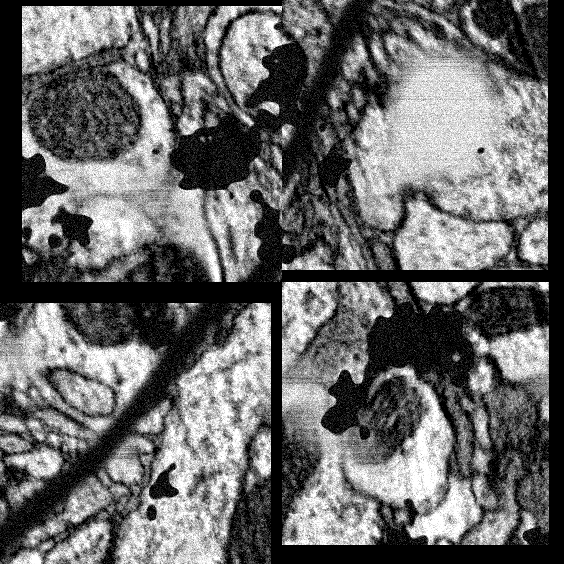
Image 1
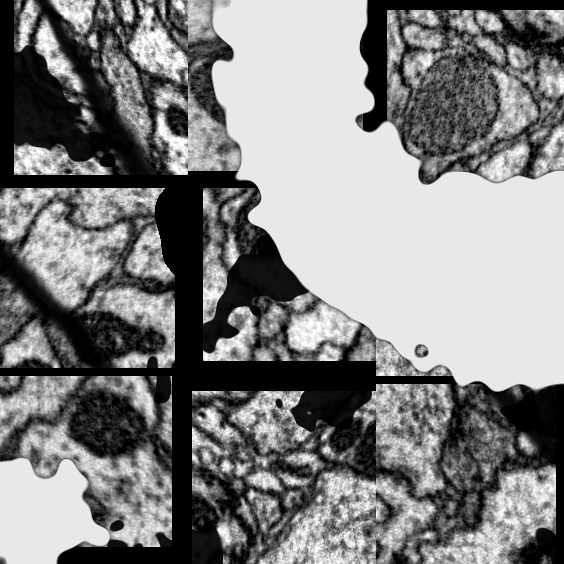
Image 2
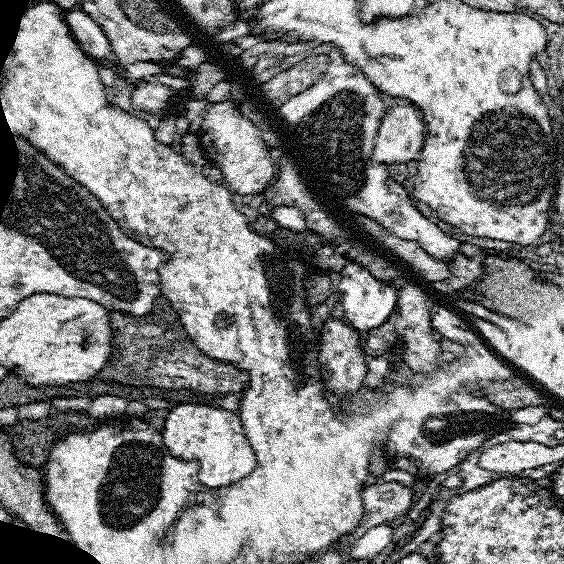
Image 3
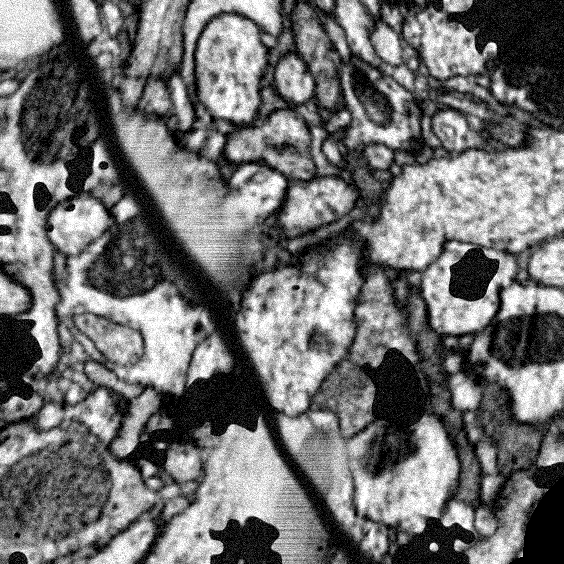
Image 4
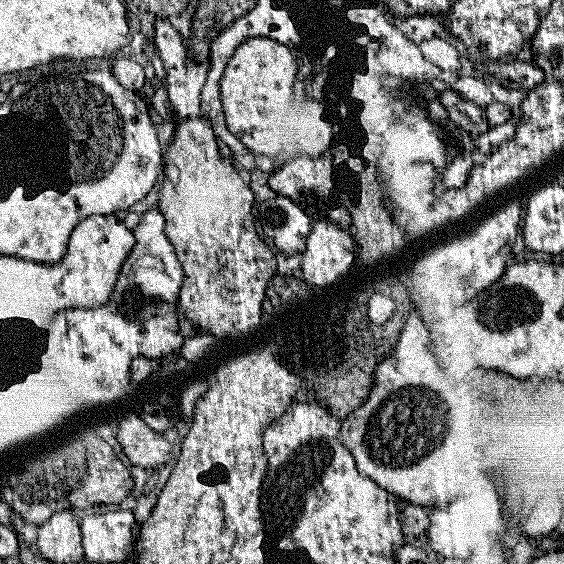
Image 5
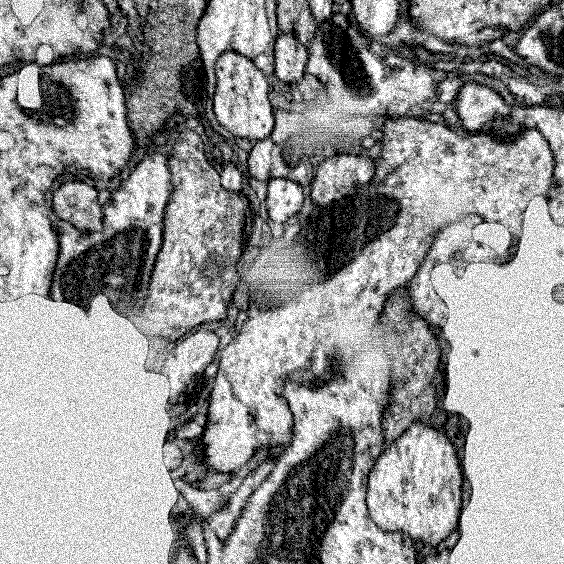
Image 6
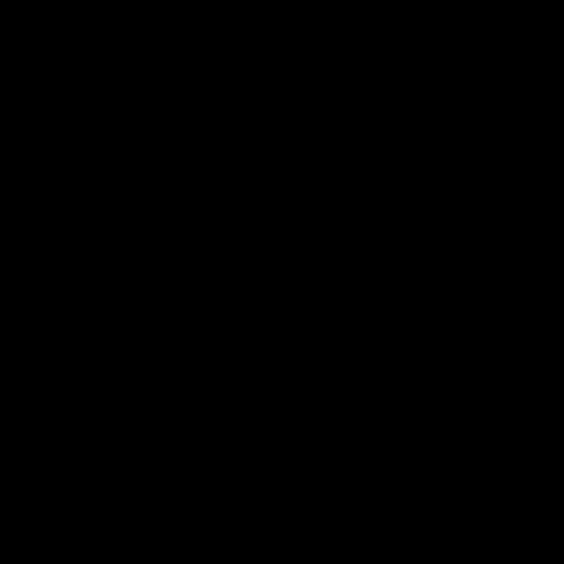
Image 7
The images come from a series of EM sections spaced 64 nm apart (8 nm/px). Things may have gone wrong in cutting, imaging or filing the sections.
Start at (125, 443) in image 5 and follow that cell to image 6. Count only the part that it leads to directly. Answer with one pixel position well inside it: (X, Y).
(168, 457)

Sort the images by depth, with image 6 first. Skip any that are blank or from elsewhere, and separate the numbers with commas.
6, 3, 4, 1, 2, 5

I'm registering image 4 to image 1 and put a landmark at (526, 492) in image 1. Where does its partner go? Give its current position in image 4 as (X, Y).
(526, 513)

